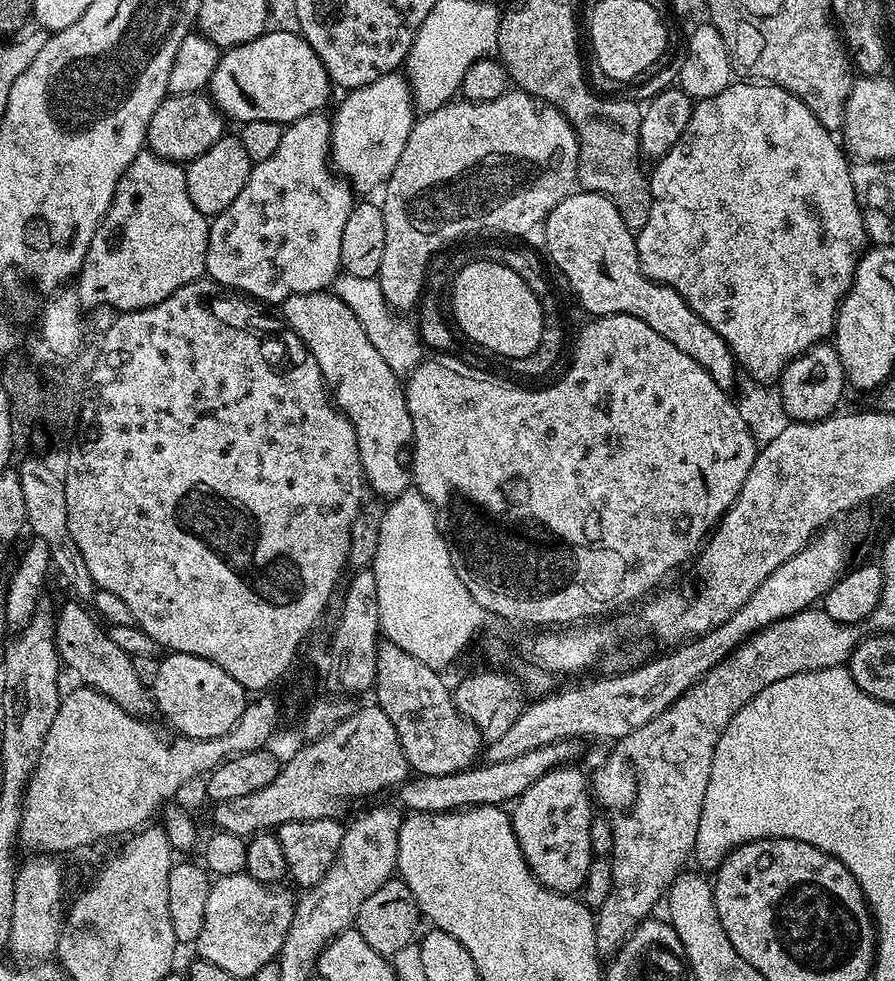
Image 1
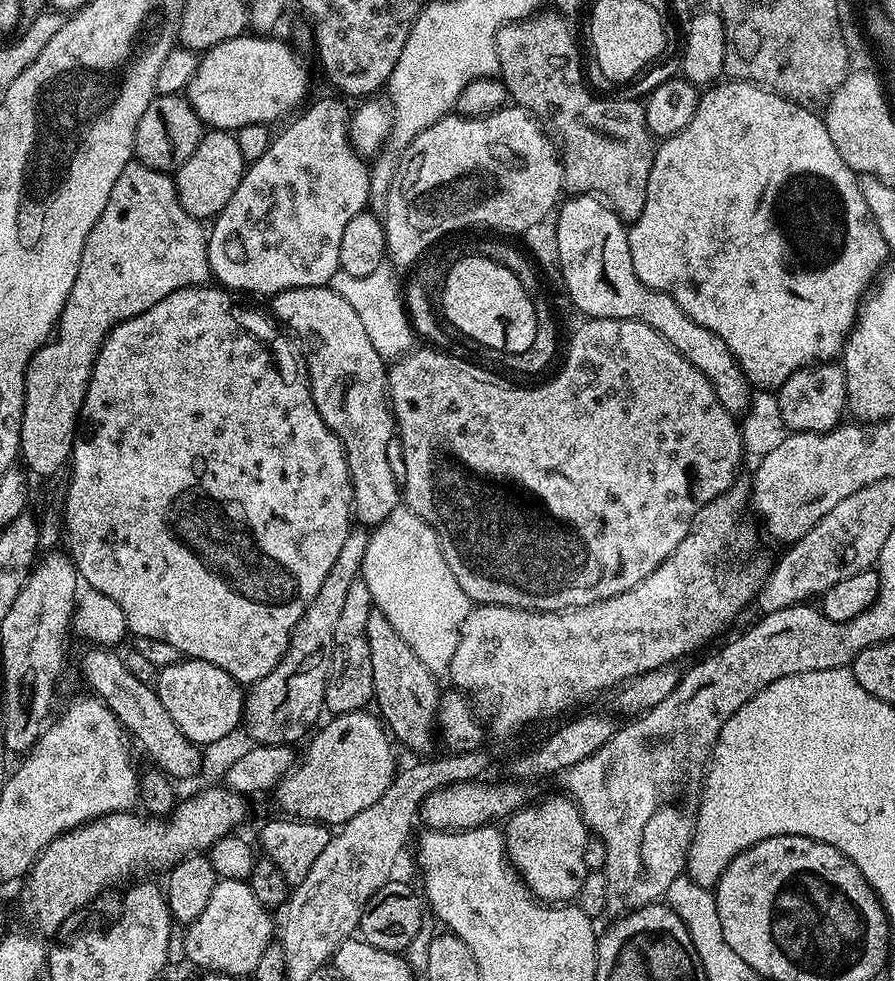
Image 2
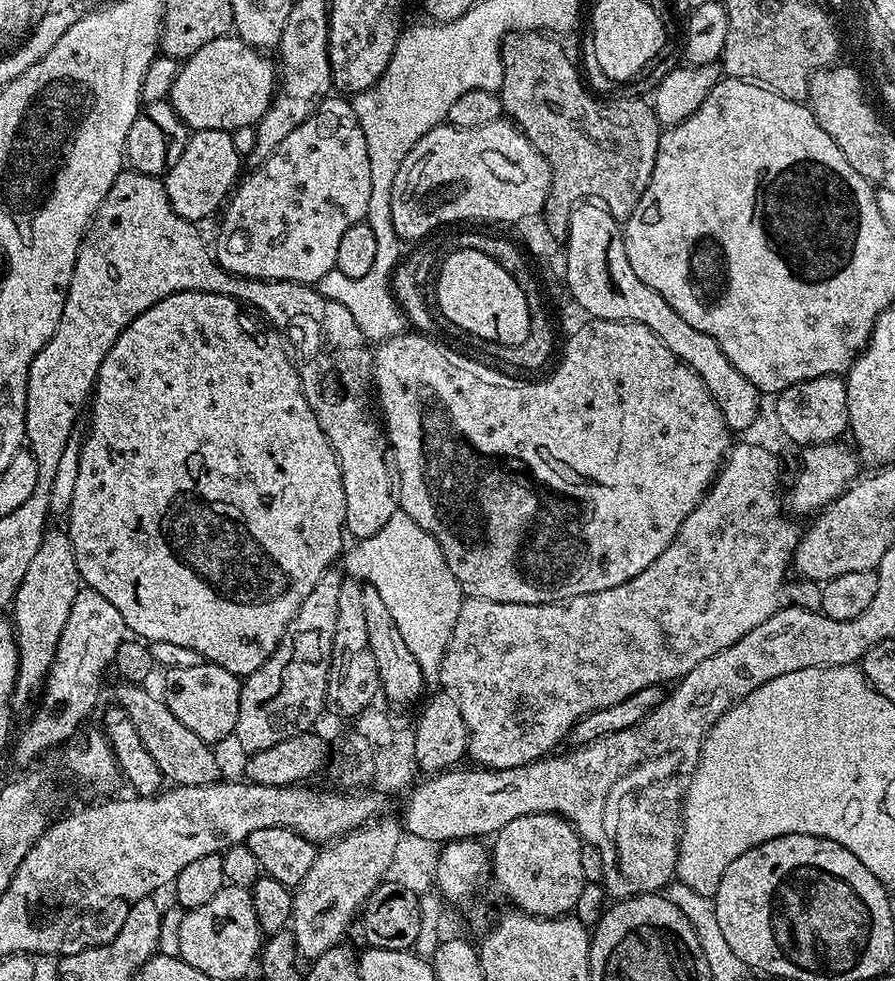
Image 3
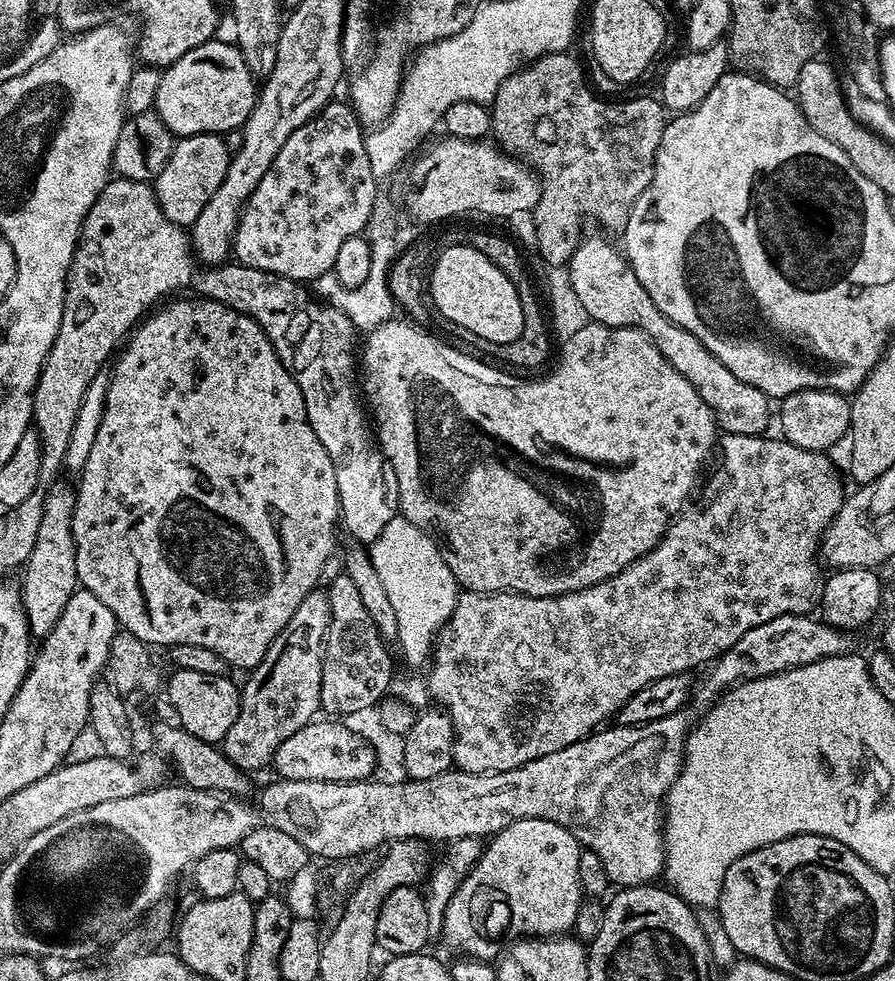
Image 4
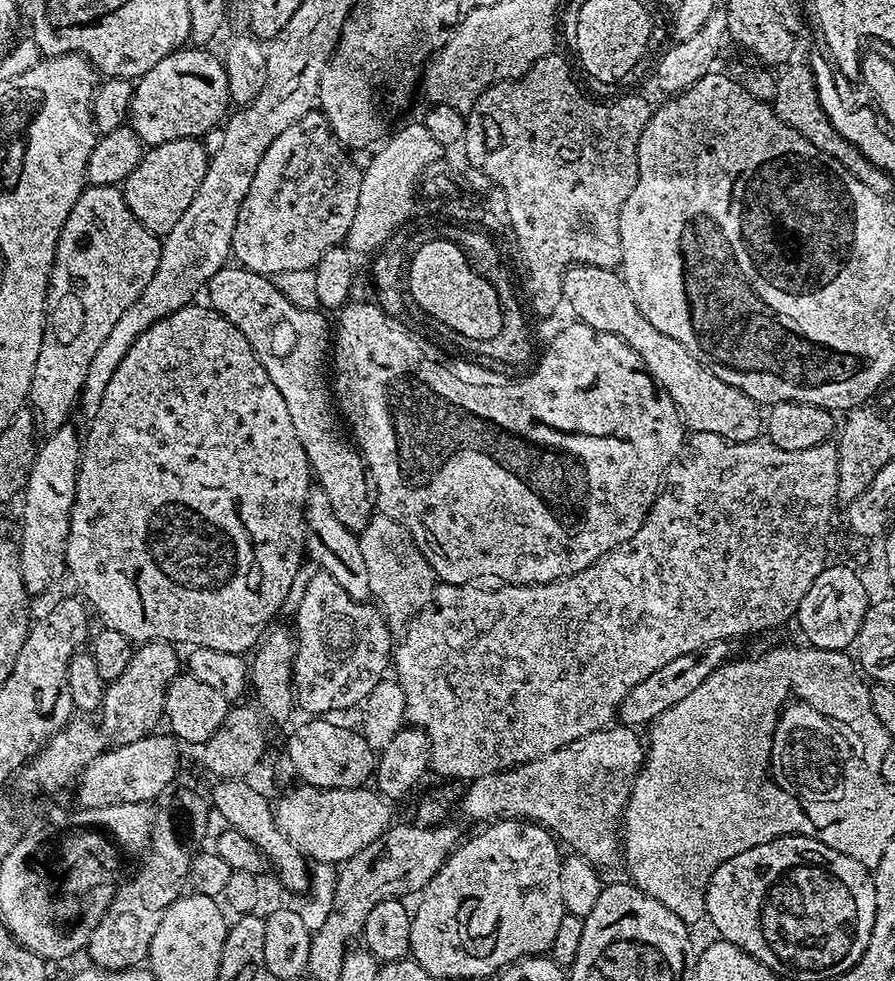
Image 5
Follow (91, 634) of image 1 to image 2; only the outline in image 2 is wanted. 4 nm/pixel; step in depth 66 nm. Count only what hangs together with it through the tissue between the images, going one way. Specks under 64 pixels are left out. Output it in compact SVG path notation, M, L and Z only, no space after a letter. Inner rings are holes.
M92 646L89 649L89 652L80 660L80 668L84 671L89 686L93 688L89 689L119 718L121 724L129 732L131 739L139 747L141 744L148 751L149 758L156 763L155 767L160 772L172 778L174 776L194 775L200 768L201 745L195 744L193 740L186 738L186 734L182 734L182 730L178 730L174 718L170 718L170 714L166 714L166 706L162 706L155 687L149 681L134 678L134 674L130 674L130 670L126 670L126 662L119 651L116 653L116 650L108 646Z

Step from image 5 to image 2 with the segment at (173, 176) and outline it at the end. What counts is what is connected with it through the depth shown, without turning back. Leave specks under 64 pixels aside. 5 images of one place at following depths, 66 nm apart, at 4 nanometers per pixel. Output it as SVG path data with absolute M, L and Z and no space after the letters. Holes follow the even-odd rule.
M228 130L209 131L204 139L200 141L200 145L194 150L194 154L174 173L178 198L182 202L182 206L191 216L195 216L201 222L211 221L222 211L226 206L226 202L230 202L230 198L234 198L234 190L238 190L238 182L242 182L244 177L246 167L244 152L240 149L239 142L232 136L235 135Z

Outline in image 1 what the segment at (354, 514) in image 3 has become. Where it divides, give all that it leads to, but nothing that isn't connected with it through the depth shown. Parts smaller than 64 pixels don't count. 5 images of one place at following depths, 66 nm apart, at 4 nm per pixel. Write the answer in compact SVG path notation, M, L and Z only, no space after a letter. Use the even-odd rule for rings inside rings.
M328 290L302 292L287 296L282 301L284 316L282 320L291 331L299 336L301 342L308 347L308 352L320 368L320 377L324 380L325 389L330 393L330 399L335 407L350 422L358 442L358 458L363 479L377 492L377 497L395 498L410 488L410 468L400 461L400 451L407 449L412 442L412 423L404 402L404 391L397 373L386 366L382 354L374 350L370 338L366 338L366 330L362 330L362 322L354 318L354 310L346 306Z

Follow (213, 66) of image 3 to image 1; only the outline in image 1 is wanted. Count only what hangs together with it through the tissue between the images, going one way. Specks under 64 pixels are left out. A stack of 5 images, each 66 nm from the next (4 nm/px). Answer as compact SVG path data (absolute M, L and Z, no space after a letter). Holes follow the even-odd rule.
M269 30L254 42L234 46L221 55L212 75L210 99L229 121L245 124L265 120L287 126L325 107L328 95L334 92L326 66L303 36L292 32Z

